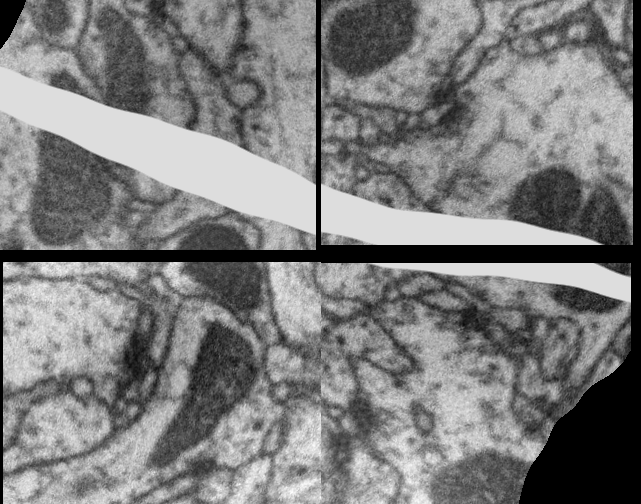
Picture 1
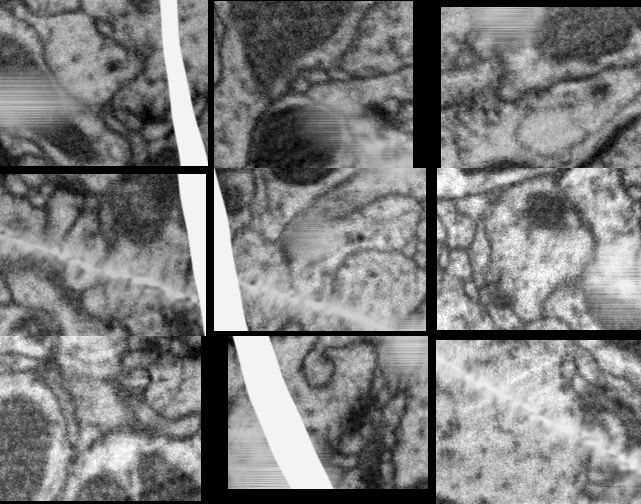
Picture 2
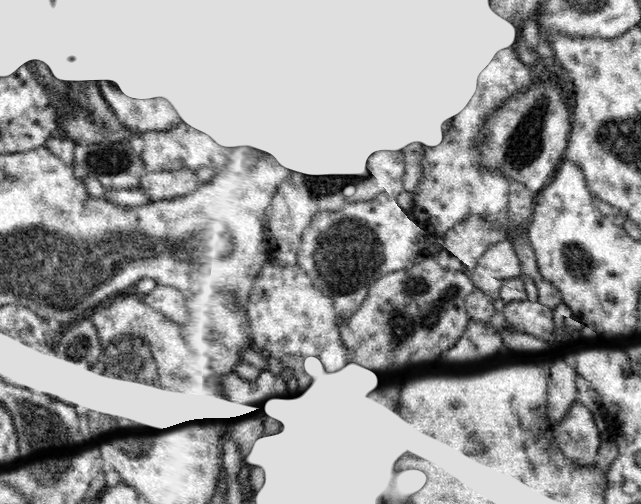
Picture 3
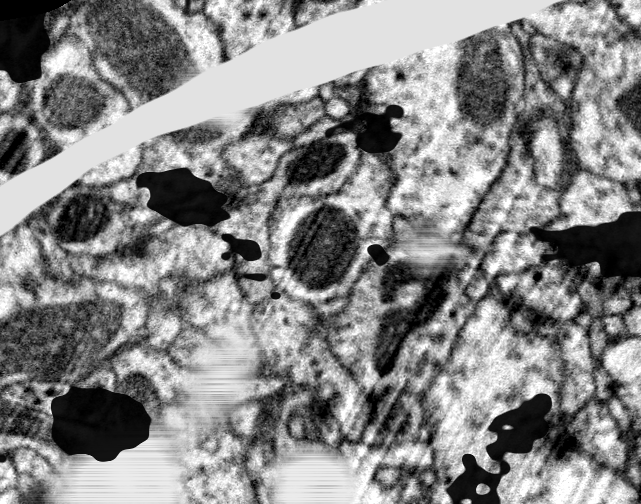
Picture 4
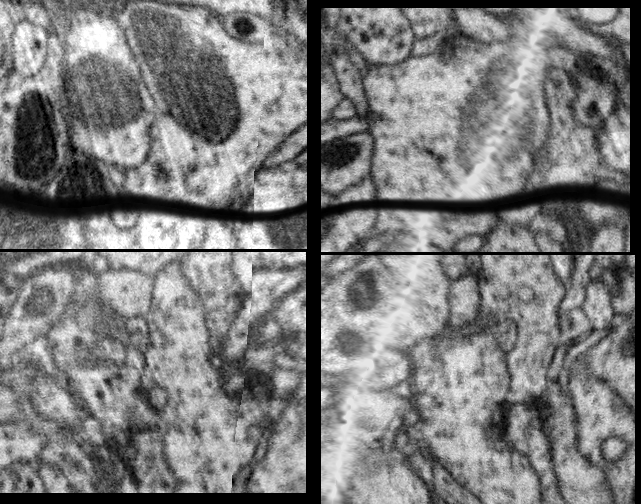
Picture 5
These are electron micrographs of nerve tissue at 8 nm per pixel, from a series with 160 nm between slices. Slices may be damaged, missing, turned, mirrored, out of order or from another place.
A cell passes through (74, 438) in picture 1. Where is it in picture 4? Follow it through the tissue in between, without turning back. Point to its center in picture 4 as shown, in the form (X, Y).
(86, 119)

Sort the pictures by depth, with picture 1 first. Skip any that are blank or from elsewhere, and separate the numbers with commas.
1, 2, 3, 4, 5

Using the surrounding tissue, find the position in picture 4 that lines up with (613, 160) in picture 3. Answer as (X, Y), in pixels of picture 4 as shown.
(613, 131)

